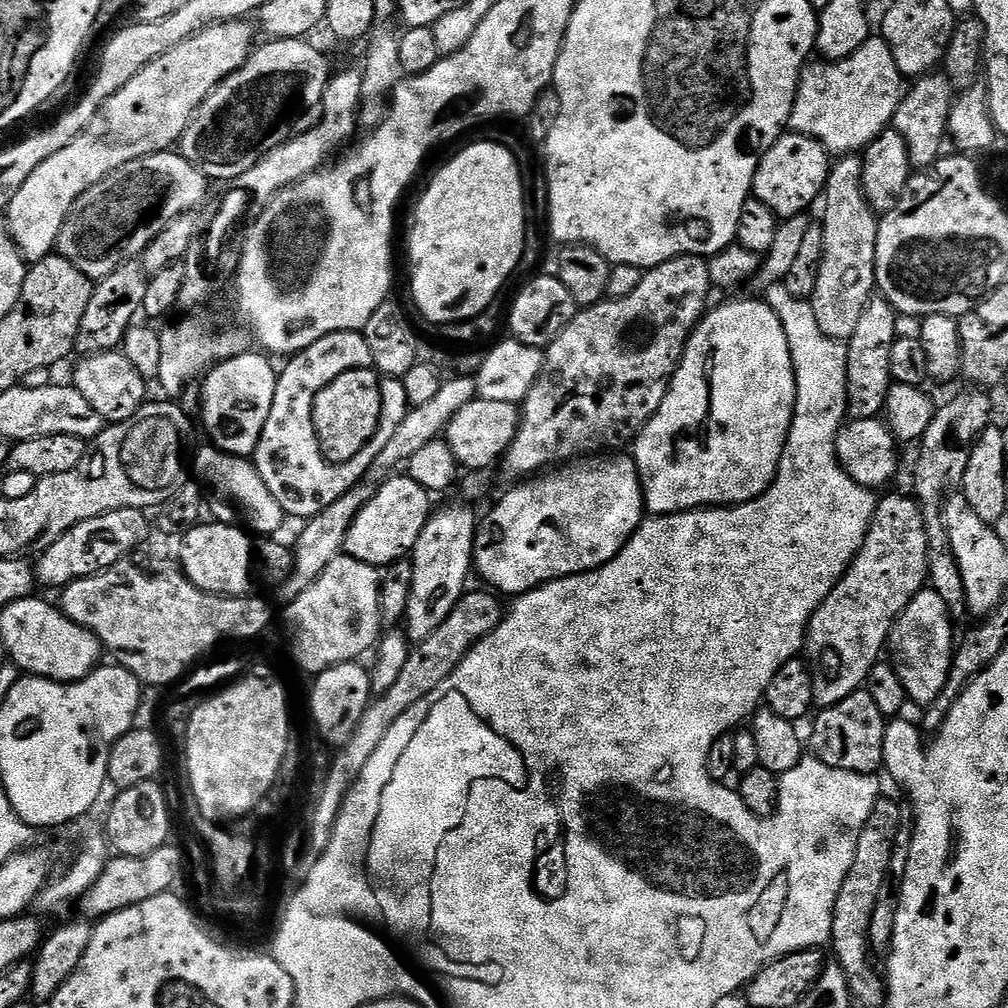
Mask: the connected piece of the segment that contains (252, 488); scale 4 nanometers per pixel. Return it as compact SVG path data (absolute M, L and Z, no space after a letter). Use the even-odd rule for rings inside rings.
M215 446L207 447L195 453L194 472L195 475L196 472L200 475L199 483L205 489L213 488L224 499L213 502L212 512L216 515L213 517L221 524L232 524L237 512L244 519L242 524L245 529L264 538L276 534L276 531L283 526L284 520L286 521L286 514L282 506L278 506L278 498L274 498L274 494L266 490L266 482L262 482L255 463L243 456L231 456L228 452L221 452Z

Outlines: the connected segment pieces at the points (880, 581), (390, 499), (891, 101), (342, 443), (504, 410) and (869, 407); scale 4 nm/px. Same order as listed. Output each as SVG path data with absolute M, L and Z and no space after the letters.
M911 495L888 496L876 505L876 513L868 527L866 538L852 559L852 565L830 594L818 606L810 618L804 638L803 651L808 652L806 663L812 669L812 702L817 709L829 708L842 698L861 691L865 687L870 670L881 663L880 651L885 651L892 625L906 610L906 606L919 592L924 591L928 581L927 540L923 514Z
M392 474L385 480L388 481L377 487L370 502L366 502L358 518L354 518L344 542L347 555L373 566L387 566L395 560L405 559L418 542L418 534L422 534L428 517L434 511L433 497L407 474Z
M879 34L868 39L850 58L819 63L809 63L800 73L791 131L814 137L832 154L859 153L895 121L906 91L905 77L894 62L894 54L890 54L890 46Z
M375 369L344 371L318 392L312 421L323 457L332 464L345 464L359 457L366 442L374 436L381 416L381 377Z
M477 398L466 406L462 406L462 410L458 410L458 414L454 418L450 418L448 427L444 429L442 436L443 439L448 441L450 450L454 450L454 458L461 469L483 472L491 469L493 467L491 464L495 460L497 463L508 451L508 447L514 442L519 425L520 408L517 405L510 402L490 402L489 400Z
M874 298L862 310L862 319L848 341L848 420L875 420L885 411L888 392L893 386L890 374L890 350L896 341L895 322L898 313L883 298Z

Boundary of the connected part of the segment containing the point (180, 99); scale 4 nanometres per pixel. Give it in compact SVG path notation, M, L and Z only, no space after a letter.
M243 19L212 24L209 28L201 30L198 35L186 38L186 42L174 46L174 50L162 54L154 62L147 64L141 72L134 74L134 78L130 78L130 82L126 82L126 86L122 86L122 90L114 93L101 106L98 114L90 118L86 130L82 130L82 134L78 134L78 138L74 138L70 146L58 150L58 154L50 154L50 158L46 158L46 162L42 162L42 166L38 166L38 170L34 170L34 174L30 174L26 182L22 182L18 194L14 194L14 198L8 203L6 219L14 242L25 261L35 262L53 255L56 239L74 202L82 194L86 194L90 186L102 182L106 174L126 166L126 162L134 162L155 152L169 151L179 141L194 110L198 110L202 101L225 78L234 74L234 70L238 70L248 61L248 56L254 47L252 28L248 23L247 19Z

